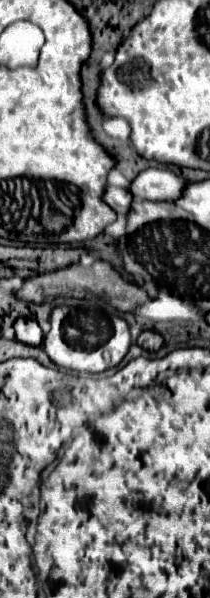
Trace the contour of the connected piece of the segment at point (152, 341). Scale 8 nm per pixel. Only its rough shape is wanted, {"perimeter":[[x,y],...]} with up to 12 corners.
{"perimeter":[[145,330],[139,334],[137,344],[149,352],[163,346],[159,332]]}

